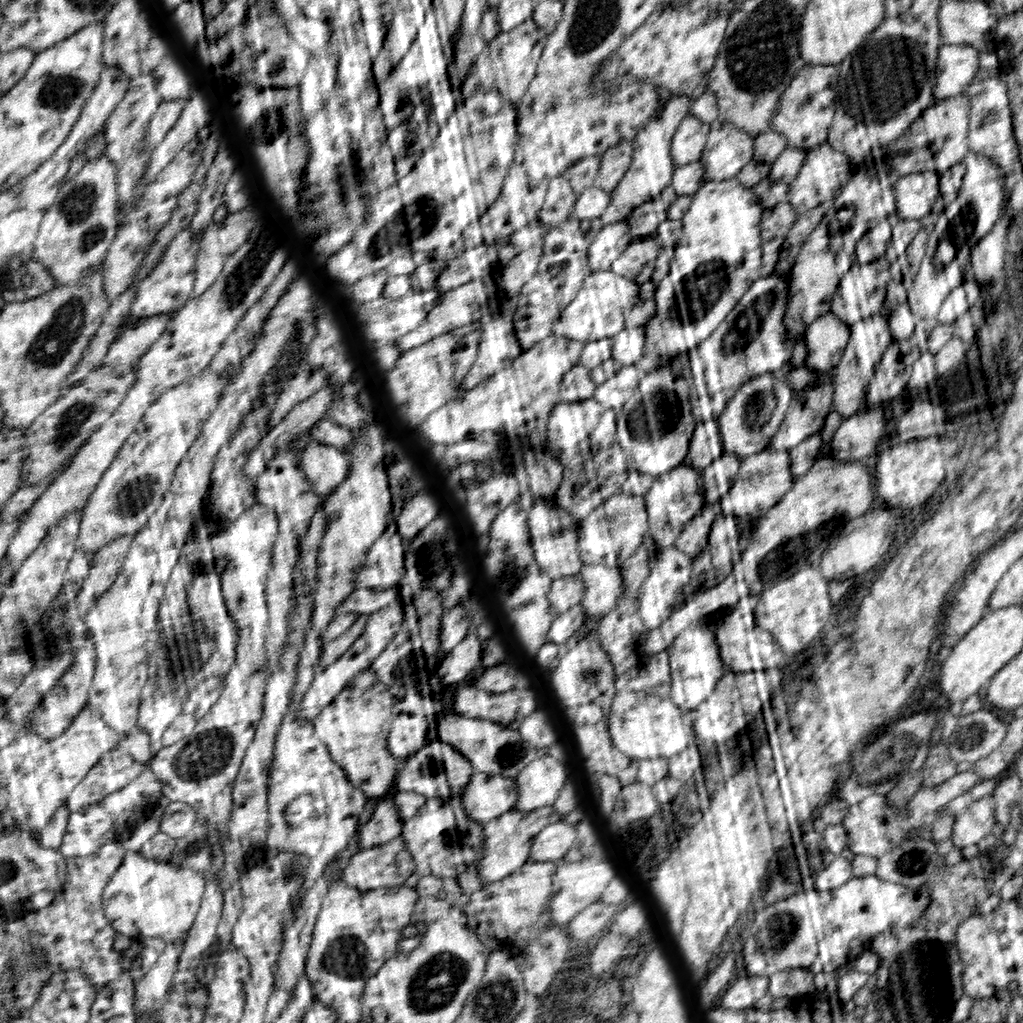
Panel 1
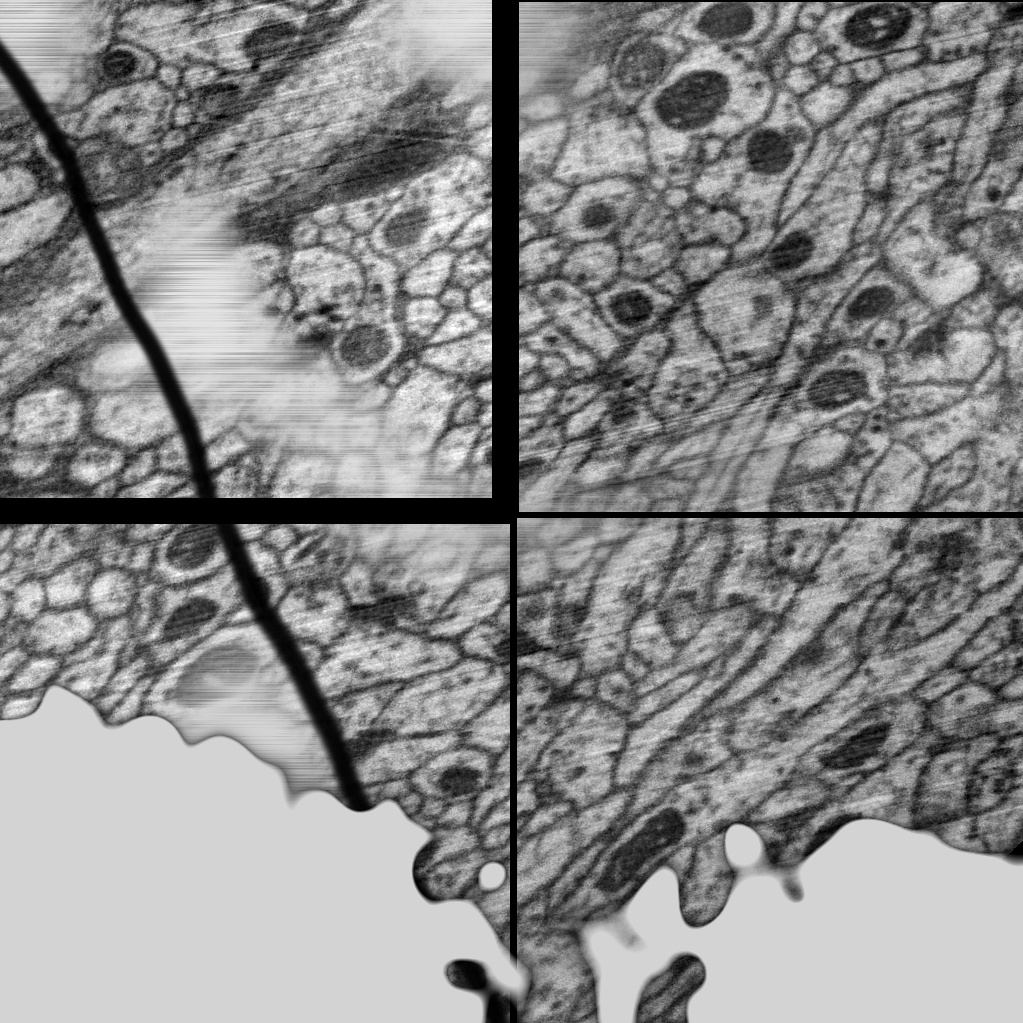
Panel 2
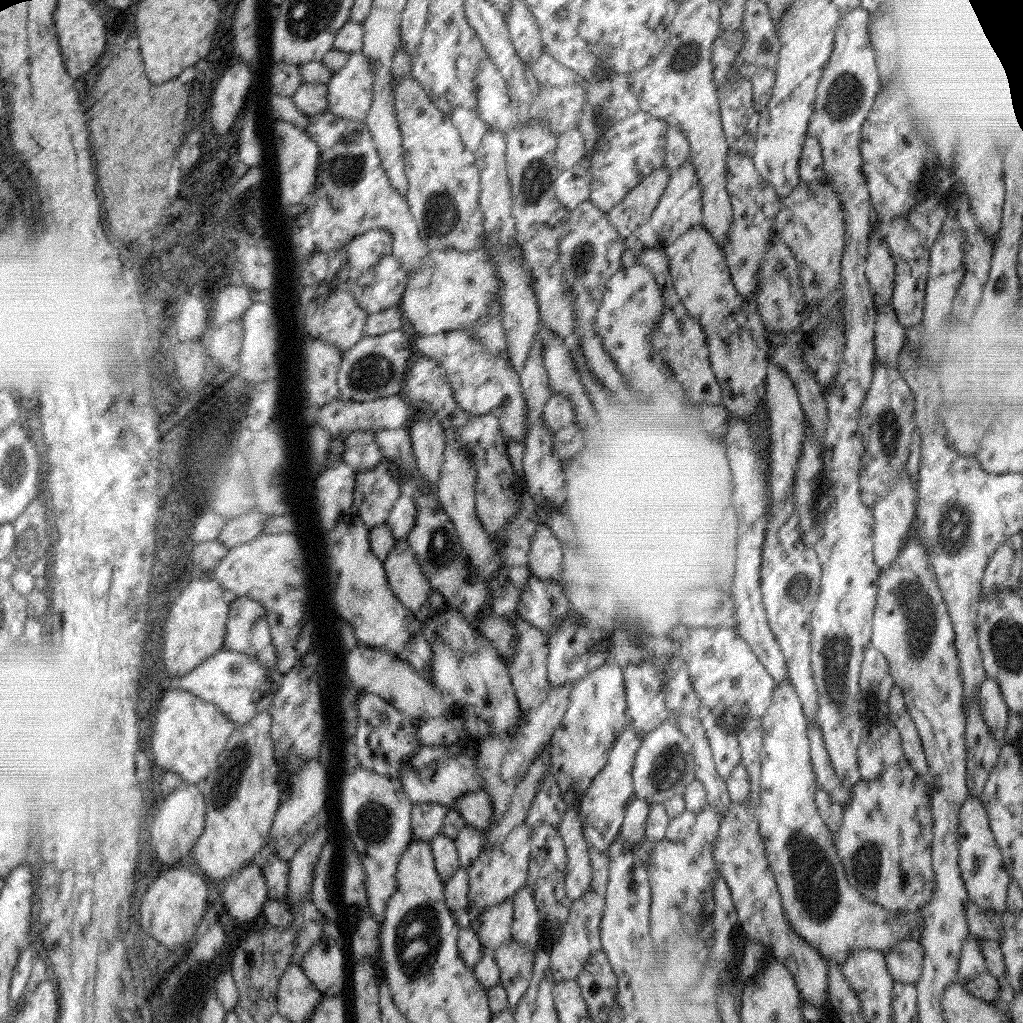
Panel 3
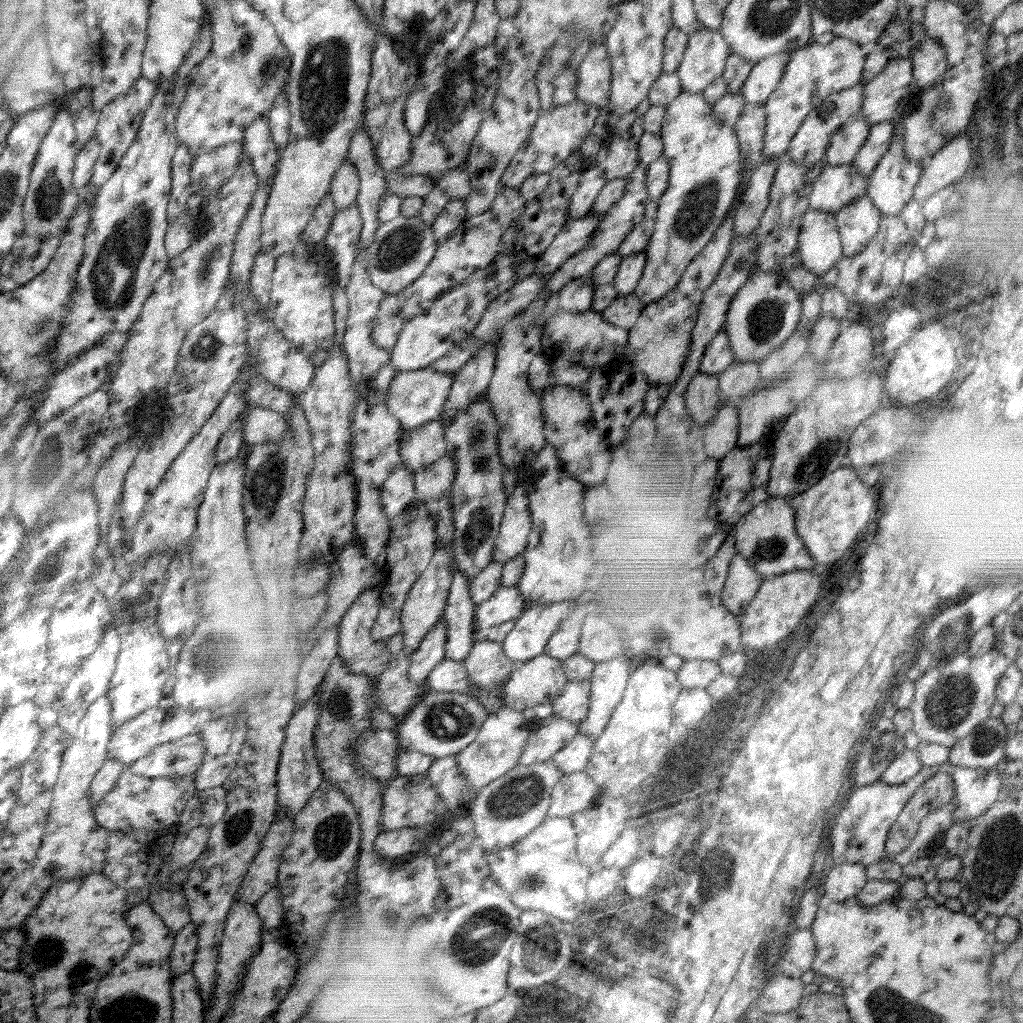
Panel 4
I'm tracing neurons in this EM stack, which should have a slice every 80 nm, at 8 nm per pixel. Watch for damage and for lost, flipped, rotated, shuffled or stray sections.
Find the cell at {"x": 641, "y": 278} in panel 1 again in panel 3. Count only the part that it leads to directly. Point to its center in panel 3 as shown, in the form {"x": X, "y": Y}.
{"x": 493, "y": 929}

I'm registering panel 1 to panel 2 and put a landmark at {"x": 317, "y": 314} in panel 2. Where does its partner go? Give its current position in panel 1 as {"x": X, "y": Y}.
{"x": 644, "y": 688}

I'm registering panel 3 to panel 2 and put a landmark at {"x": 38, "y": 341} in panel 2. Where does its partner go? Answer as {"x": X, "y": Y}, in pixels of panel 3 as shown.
{"x": 106, "y": 868}

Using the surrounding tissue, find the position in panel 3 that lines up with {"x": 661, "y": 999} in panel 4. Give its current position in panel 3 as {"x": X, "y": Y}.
{"x": 115, "y": 224}

